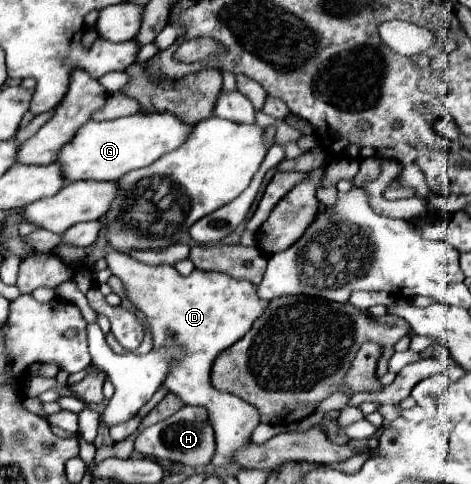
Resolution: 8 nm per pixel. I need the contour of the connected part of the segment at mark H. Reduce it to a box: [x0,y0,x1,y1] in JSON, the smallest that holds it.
[134,406,214,468]

